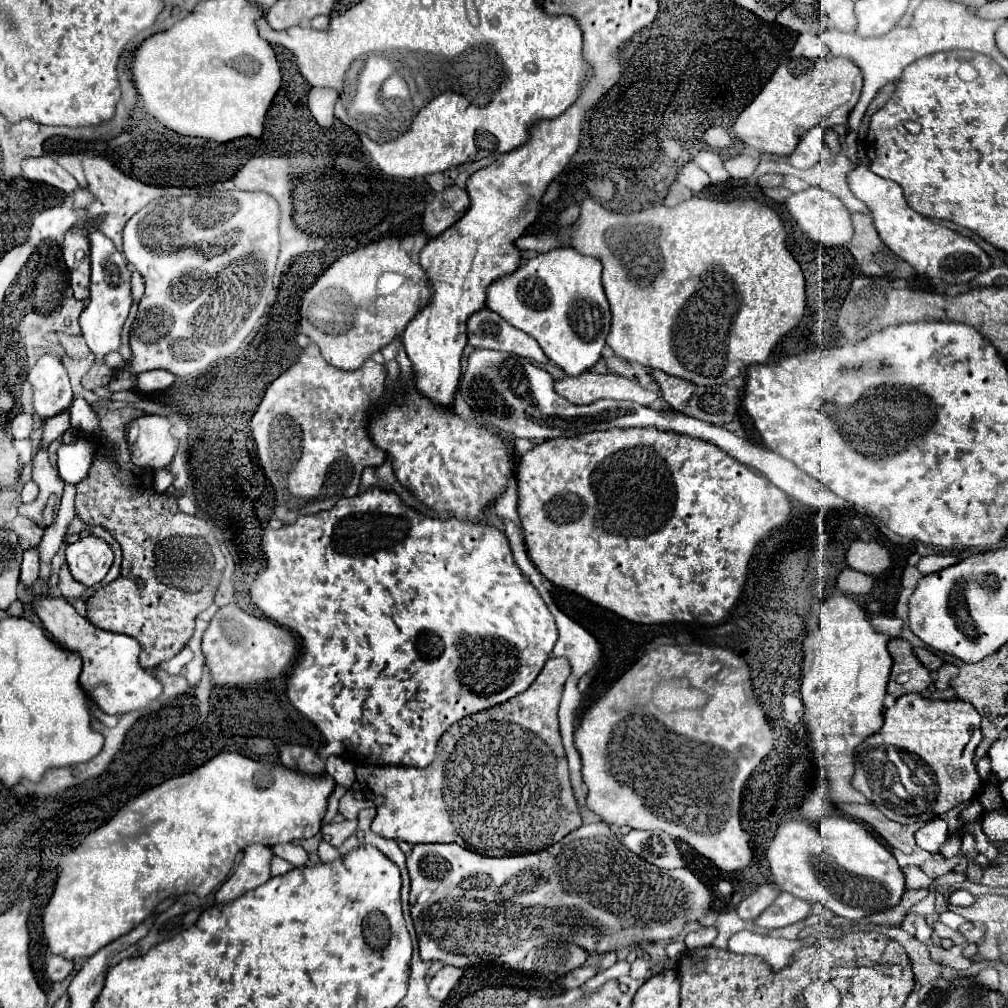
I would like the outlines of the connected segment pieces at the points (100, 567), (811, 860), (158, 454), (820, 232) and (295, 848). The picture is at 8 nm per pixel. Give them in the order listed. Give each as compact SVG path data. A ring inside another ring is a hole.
M92 534L80 538L74 544L68 544L66 548L66 562L72 576L86 586L98 584L108 574L112 560L112 548L102 538Z
M826 816L820 824L808 820L784 822L766 850L766 860L780 890L818 902L848 920L892 908L904 892L904 874L892 852L846 816Z
M144 414L126 426L130 458L136 466L160 470L166 468L178 448L178 440L170 434L170 422L164 416Z
M806 188L802 192L790 194L786 198L786 208L792 216L792 220L798 224L798 228L814 242L824 244L824 246L844 246L846 242L850 242L854 230L852 230L852 220L850 220L850 212L846 210L846 206L832 196L830 192L822 190L822 188Z
M288 842L288 844L278 844L278 846L274 846L272 852L274 852L276 856L288 860L288 862L294 864L294 866L304 866L306 860L308 860L308 852L306 852L302 846L290 844L290 842Z

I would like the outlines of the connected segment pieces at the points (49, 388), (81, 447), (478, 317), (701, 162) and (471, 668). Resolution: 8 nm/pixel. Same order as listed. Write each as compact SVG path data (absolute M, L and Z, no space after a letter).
M44 354L28 372L28 382L34 390L34 410L42 418L50 418L70 408L72 388L66 366L54 354Z
M80 438L78 442L66 446L62 444L58 448L58 474L64 482L78 484L86 478L90 464L92 464L92 452L94 452L94 440Z
M482 308L480 312L470 316L468 342L474 348L490 348L490 350L500 350L500 352L510 352L510 354L516 354L516 356L522 356L522 358L528 358L528 360L540 362L540 364L550 362L550 358L532 340L532 336L514 328L512 324L502 320L498 314L490 312L488 308Z
M700 152L696 158L694 158L694 164L700 166L712 180L712 184L720 184L720 182L726 182L730 178L730 174L726 172L720 156L716 152Z
M372 486L372 488L368 488L366 492L356 494L356 496L352 496L352 498L338 500L336 506L330 508L330 510L326 510L326 512L318 512L318 514L314 514L314 516L300 516L300 520L296 520L296 522L290 524L290 526L282 526L282 528L278 528L278 530L266 530L266 532L264 532L264 568L260 570L260 574L256 574L256 576L252 578L252 582L254 582L252 600L258 604L258 608L260 608L270 620L274 620L276 624L280 624L282 628L292 630L292 632L302 640L302 650L304 650L304 654L302 654L300 662L294 666L294 670L292 670L292 674L290 674L290 678L288 678L288 686L286 686L286 694L288 694L288 698L292 700L292 706L294 706L296 710L300 710L306 718L310 718L310 720L318 726L318 730L322 732L322 736L326 738L326 746L320 750L320 756L328 758L330 754L336 754L336 756L340 756L340 758L344 758L344 760L348 760L348 762L352 762L352 764L416 766L416 768L426 768L426 766L430 766L430 764L434 762L434 758L436 758L436 744L438 744L442 732L446 732L454 722L458 722L458 720L464 718L464 716L470 716L470 714L476 714L476 712L480 712L480 710L492 708L492 706L502 704L502 702L510 700L512 696L524 692L524 690L536 680L536 676L538 676L540 670L544 668L546 660L552 656L552 648L554 648L554 644L556 644L556 640L558 640L558 626L556 626L556 622L554 622L552 612L548 610L548 606L546 606L544 600L540 598L538 590L530 584L530 580L528 580L528 578L522 574L522 570L516 566L514 556L512 556L512 550L510 550L510 544L508 544L508 538L506 538L506 534L504 534L502 530L498 530L496 526L484 524L484 522L480 524L480 522L458 520L458 518L446 518L446 520L442 520L442 518L428 516L428 514L424 514L424 512L418 512L418 510L406 506L406 504L398 498L398 494L390 494L390 490L382 490L382 488L378 488L378 486Z

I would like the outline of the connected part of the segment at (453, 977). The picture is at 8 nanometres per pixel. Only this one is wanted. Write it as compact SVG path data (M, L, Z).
M444 966L442 970L438 970L438 974L428 984L430 996L434 996L436 1000L446 1000L448 994L454 990L454 986L460 982L462 976L464 976L464 970L462 968Z

